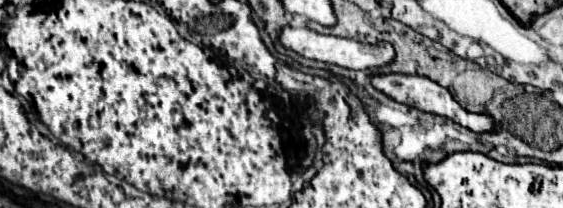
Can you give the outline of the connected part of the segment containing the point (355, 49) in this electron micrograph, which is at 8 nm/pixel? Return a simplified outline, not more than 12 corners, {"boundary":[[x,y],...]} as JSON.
{"boundary":[[279,28],[279,42],[303,58],[367,70],[395,56],[391,44]]}

